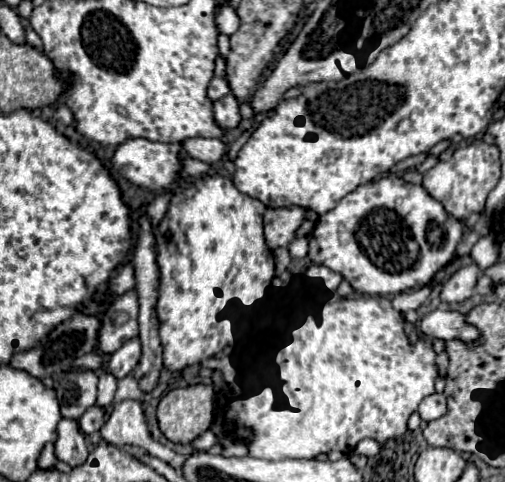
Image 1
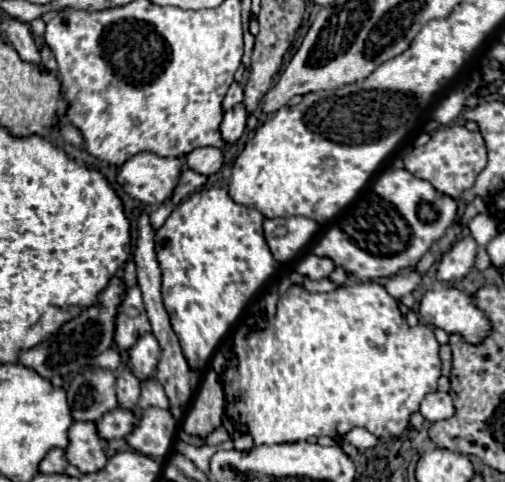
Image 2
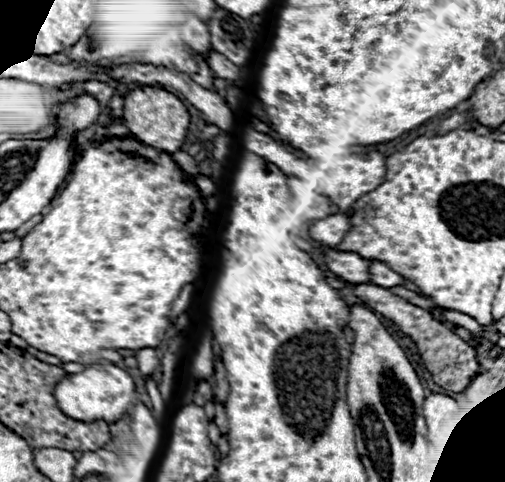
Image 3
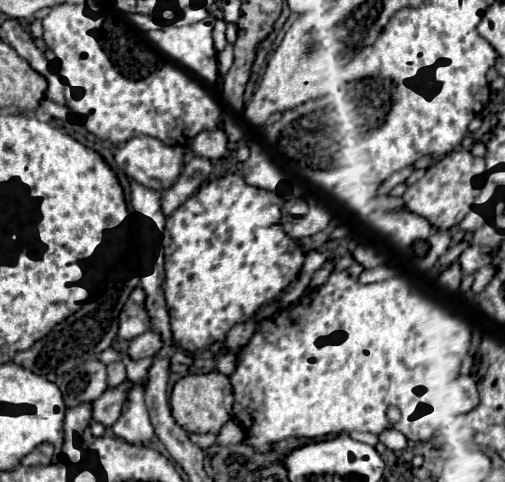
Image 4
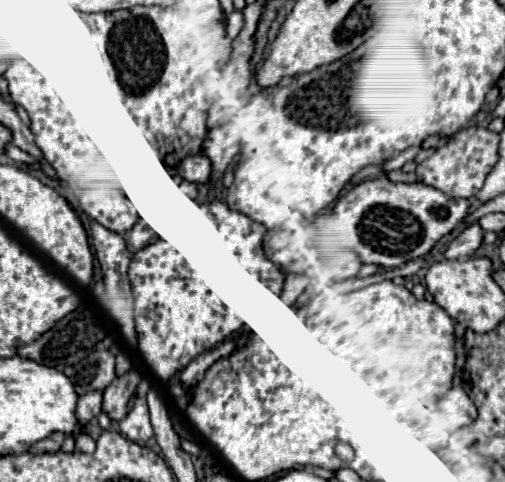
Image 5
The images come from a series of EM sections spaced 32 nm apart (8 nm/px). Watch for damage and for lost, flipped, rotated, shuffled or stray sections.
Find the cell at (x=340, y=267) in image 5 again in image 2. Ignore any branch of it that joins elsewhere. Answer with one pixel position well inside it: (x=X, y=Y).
(x=310, y=266)

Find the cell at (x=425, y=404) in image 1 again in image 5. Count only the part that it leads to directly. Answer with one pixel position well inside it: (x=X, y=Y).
(x=455, y=412)

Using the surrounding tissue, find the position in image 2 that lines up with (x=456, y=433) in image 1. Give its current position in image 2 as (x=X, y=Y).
(x=462, y=435)

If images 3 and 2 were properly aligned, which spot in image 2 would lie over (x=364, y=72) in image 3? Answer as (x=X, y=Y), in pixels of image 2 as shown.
(x=31, y=235)

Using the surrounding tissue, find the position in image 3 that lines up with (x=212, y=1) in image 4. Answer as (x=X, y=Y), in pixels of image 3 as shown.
(x=496, y=332)

